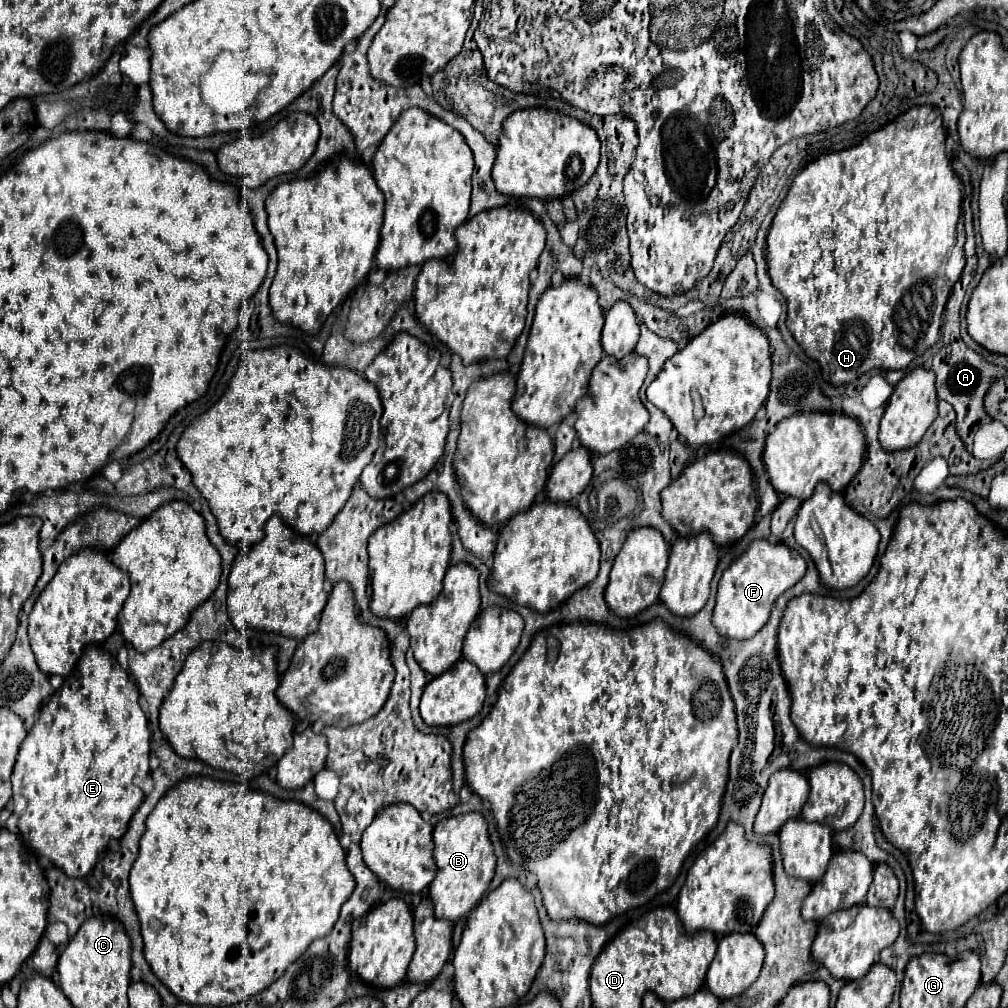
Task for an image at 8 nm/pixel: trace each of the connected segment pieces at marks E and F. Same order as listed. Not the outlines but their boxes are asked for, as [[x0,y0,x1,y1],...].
[[11,646,151,876],[713,540,807,640]]

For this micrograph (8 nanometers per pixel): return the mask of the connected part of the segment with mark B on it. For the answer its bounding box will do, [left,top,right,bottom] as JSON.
[429,812,495,922]

